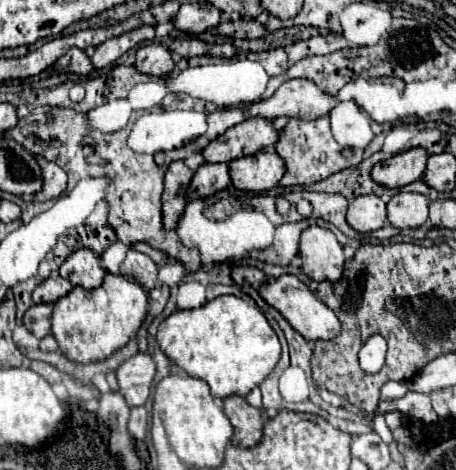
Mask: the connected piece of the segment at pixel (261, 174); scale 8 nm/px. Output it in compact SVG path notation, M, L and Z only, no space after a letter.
M273 147L261 149L253 155L235 159L229 163L233 185L241 191L263 193L273 189L287 171L285 161Z

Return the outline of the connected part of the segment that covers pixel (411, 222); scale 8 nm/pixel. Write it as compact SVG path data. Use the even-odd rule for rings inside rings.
M397 193L387 203L387 221L399 229L421 227L429 217L429 197L423 193Z

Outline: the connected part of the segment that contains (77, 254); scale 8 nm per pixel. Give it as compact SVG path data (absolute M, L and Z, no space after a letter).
M75 249L59 267L59 275L69 279L73 285L81 285L85 289L95 289L103 283L105 269L101 267L99 257L89 249Z

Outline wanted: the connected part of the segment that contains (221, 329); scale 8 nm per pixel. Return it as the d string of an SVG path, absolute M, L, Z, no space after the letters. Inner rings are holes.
M221 295L197 309L171 313L159 325L157 343L185 373L205 379L213 397L245 397L253 387L261 385L281 357L277 333L265 315L235 295Z

